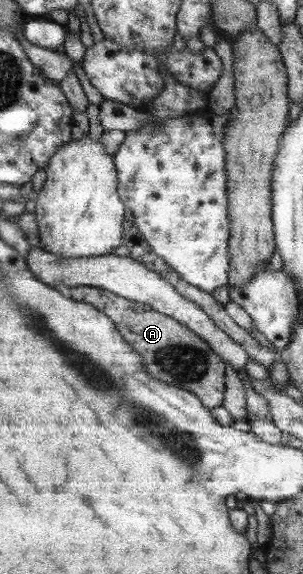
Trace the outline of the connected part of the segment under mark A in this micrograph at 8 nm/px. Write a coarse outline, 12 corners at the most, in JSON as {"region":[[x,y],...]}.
{"region":[[110,290],[67,291],[117,325],[160,381],[220,407],[227,363],[176,318]]}

